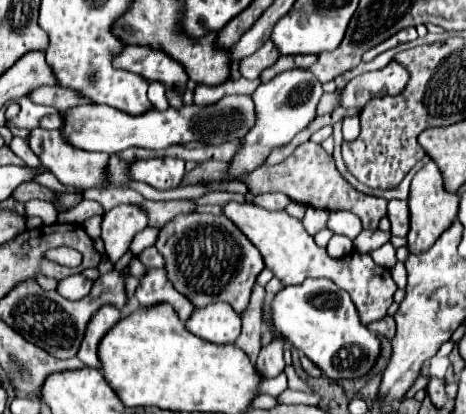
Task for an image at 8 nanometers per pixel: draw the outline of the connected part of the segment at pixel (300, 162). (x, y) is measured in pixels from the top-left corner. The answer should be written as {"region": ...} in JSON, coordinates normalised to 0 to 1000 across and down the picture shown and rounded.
{"region":[[[670,341],[648,345],[614,389],[597,394],[597,399],[571,399],[558,403],[554,413],[545,413],[545,423],[528,423],[528,432],[519,432],[536,466],[558,471],[558,466],[609,466],[618,471],[627,486],[639,490],[657,490],[670,500],[691,500],[704,510],[755,510],[760,519],[773,524],[781,553],[807,553],[811,534],[828,519],[828,481],[820,476],[798,476],[798,471],[781,471],[773,461],[764,461],[721,408],[712,374],[704,374],[687,348]]]}

